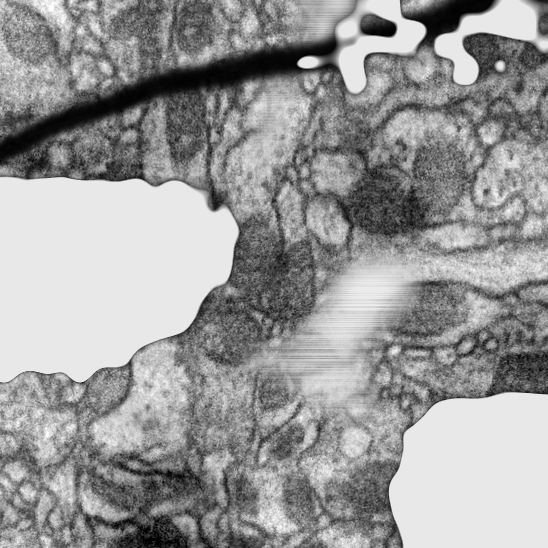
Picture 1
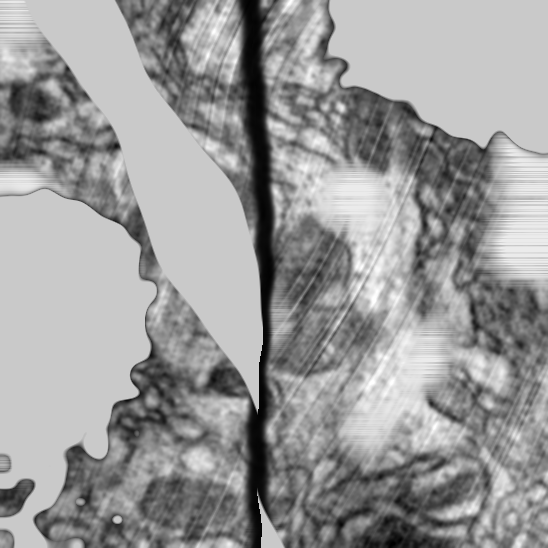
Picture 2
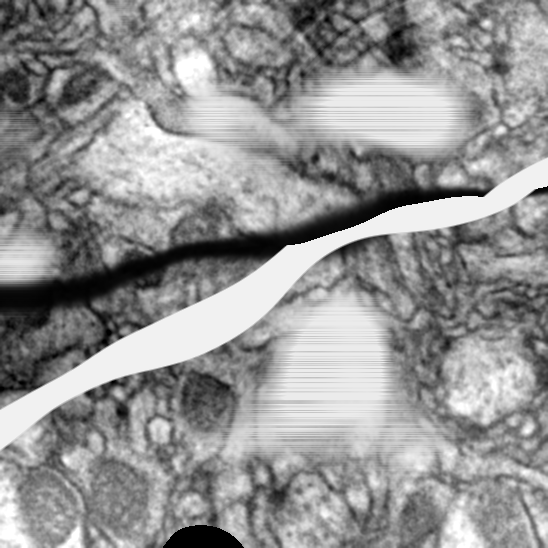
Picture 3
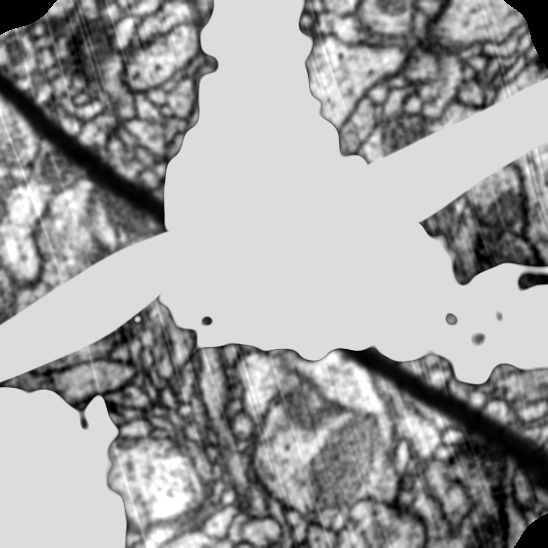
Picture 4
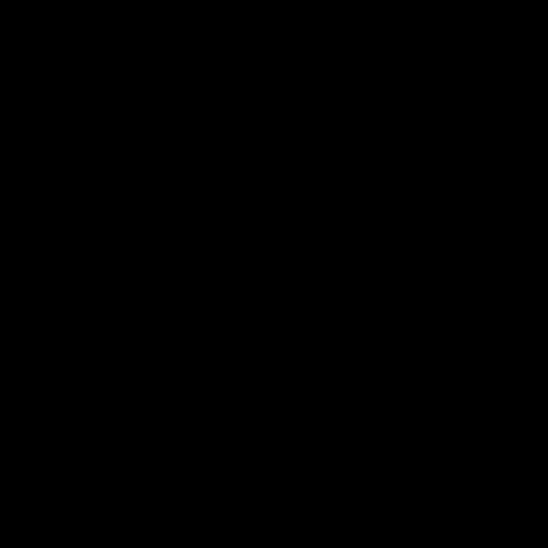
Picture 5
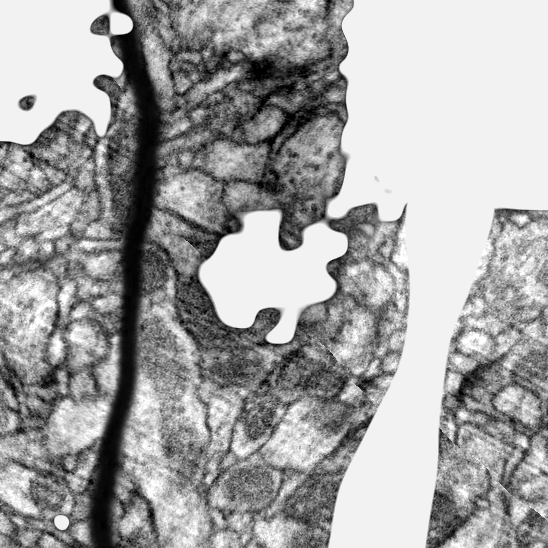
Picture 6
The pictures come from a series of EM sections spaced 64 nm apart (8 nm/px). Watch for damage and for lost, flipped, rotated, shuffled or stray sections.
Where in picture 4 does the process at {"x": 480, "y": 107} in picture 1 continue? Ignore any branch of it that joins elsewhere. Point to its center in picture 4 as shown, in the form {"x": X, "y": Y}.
{"x": 296, "y": 522}

